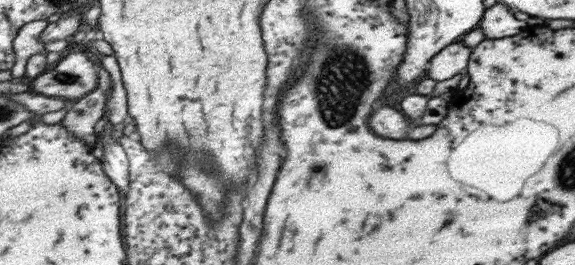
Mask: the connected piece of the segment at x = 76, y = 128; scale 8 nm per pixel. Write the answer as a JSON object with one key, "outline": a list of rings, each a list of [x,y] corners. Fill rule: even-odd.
{"outline":[[[96,64],[95,71],[97,83],[94,90],[86,93],[78,101],[72,102],[60,121],[60,124],[68,132],[71,132],[71,135],[86,144],[89,151],[92,150],[96,142],[96,136],[93,135],[92,128],[103,115],[105,94],[107,94],[107,90],[111,86],[108,71],[102,65],[98,66]]]}

